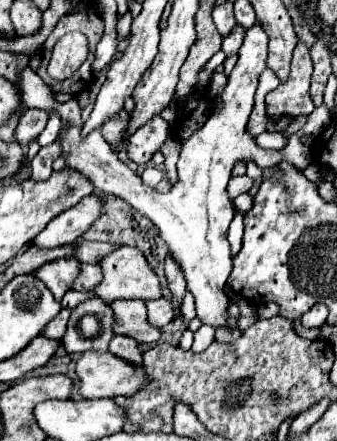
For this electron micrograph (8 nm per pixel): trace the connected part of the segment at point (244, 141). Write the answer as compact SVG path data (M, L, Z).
M256 21L250 29L246 29L244 43L238 51L238 63L232 69L228 77L228 85L222 93L222 109L212 115L202 129L194 131L188 141L182 141L182 151L178 159L178 183L168 193L158 193L152 187L146 187L136 171L132 171L116 151L112 151L110 143L102 137L102 133L90 133L88 139L80 139L80 105L78 99L72 97L66 103L54 101L52 89L28 67L22 71L22 81L18 83L18 89L22 93L22 105L26 109L38 107L46 111L58 111L62 121L70 121L72 125L62 133L62 147L66 155L68 167L74 167L76 171L84 173L98 193L110 193L126 203L130 203L136 211L146 215L154 225L160 229L162 239L168 243L170 253L176 257L178 265L182 265L182 271L186 273L186 285L196 297L196 315L202 319L202 323L220 327L226 325L226 307L230 299L224 293L226 279L232 269L232 253L228 243L228 227L232 221L232 201L228 197L228 181L232 167L242 159L252 159L258 163L260 169L278 165L282 161L290 161L294 167L304 171L310 165L310 147L306 147L300 137L302 133L294 133L284 149L280 151L266 151L256 147L254 137L246 133L248 115L254 107L254 95L258 89L258 79L262 71L266 69L266 57L268 57L268 37Z

